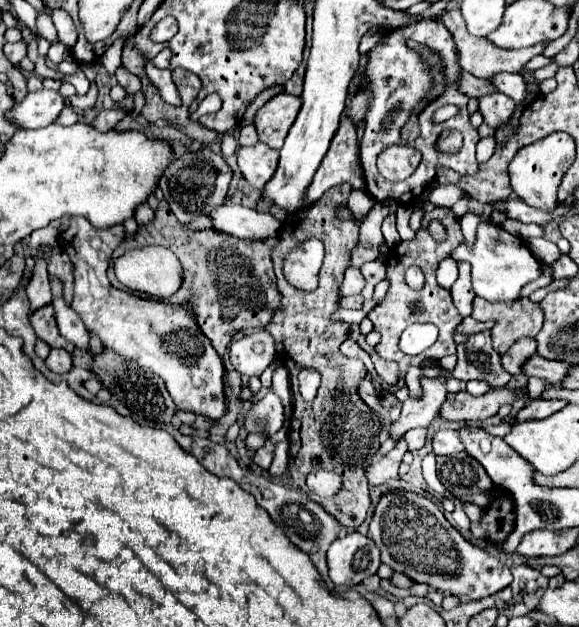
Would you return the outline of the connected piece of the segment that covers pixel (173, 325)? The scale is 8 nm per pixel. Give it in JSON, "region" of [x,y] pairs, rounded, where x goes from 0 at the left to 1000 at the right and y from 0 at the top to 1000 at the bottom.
{"region":[[[124,348],[121,364],[107,370],[104,383],[128,424],[124,491],[138,501],[149,523],[169,533],[180,552],[225,574],[235,574],[245,587],[259,587],[266,596],[276,596],[307,651],[377,670],[390,660],[383,571],[345,530],[335,504],[321,491],[290,482],[245,478],[225,466],[200,463],[187,450],[187,418],[211,383],[214,360],[166,367],[149,348]]]}

